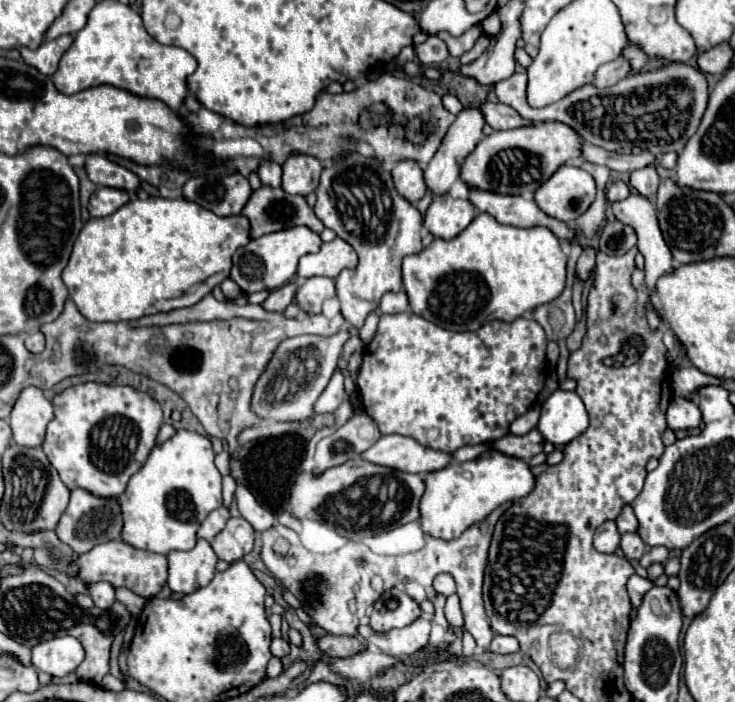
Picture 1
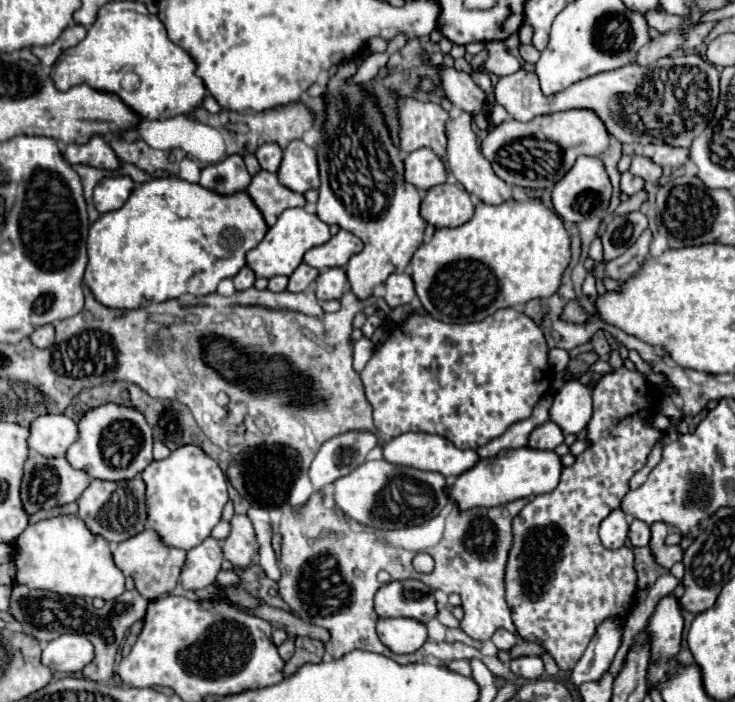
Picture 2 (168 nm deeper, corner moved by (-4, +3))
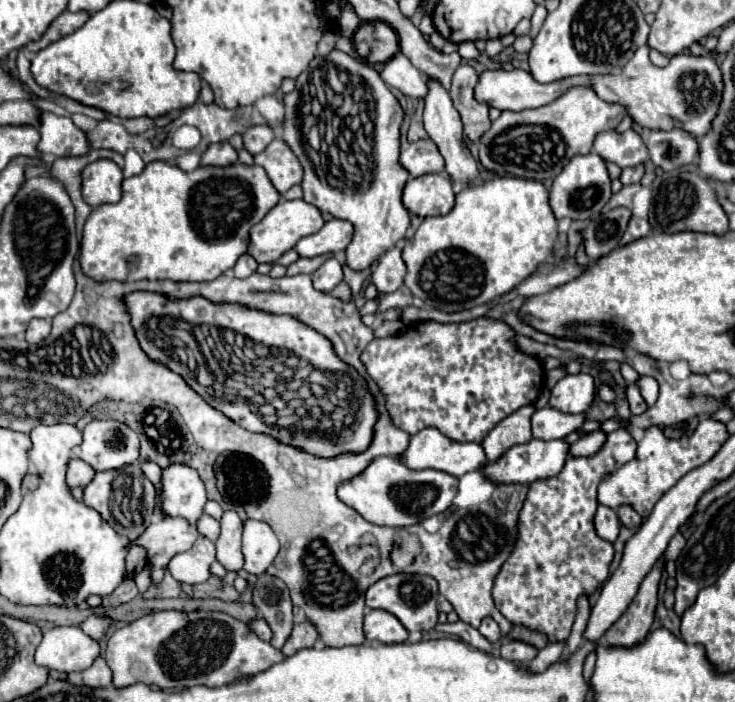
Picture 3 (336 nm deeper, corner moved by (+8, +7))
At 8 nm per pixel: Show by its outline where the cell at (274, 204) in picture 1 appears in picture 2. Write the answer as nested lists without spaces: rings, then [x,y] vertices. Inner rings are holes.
[[[260,170],[258,174],[252,176],[252,182],[248,186],[250,198],[256,202],[260,212],[264,214],[264,220],[268,226],[276,222],[276,218],[286,210],[294,206],[304,206],[304,196],[298,192],[292,192],[284,188],[278,182],[278,176],[272,172]]]

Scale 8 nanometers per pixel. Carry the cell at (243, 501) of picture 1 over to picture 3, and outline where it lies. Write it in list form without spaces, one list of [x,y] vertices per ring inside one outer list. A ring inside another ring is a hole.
[[[246,520],[244,522],[244,540],[242,540],[242,554],[244,554],[244,570],[248,574],[260,576],[266,568],[274,562],[280,544],[266,522],[260,520]]]

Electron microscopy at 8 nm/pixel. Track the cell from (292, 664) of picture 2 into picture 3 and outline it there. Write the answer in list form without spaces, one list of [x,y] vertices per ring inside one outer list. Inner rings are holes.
[[[308,620],[300,622],[300,624],[294,624],[294,630],[292,630],[288,642],[282,648],[282,654],[292,656],[296,650],[312,648],[316,638],[318,638],[318,632],[316,632],[316,628],[312,628],[312,624]]]

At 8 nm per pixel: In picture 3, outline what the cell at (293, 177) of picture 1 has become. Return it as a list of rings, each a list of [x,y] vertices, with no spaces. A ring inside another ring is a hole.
[[[274,138],[272,144],[254,156],[254,164],[262,166],[272,182],[272,186],[284,194],[294,184],[302,182],[302,164],[298,162],[296,154],[290,150],[290,146],[282,138]]]

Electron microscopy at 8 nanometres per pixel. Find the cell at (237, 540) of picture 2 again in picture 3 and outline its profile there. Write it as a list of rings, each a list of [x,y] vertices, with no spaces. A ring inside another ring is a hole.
[[[224,512],[222,532],[216,540],[216,558],[226,570],[238,572],[244,564],[242,558],[242,520],[236,512]]]

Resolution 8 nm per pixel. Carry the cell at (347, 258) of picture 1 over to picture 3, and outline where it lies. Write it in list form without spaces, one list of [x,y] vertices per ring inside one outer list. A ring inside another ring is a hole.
[[[330,220],[322,226],[320,232],[312,236],[304,236],[296,244],[296,252],[302,258],[314,258],[324,254],[342,252],[352,240],[352,224],[346,220]]]

